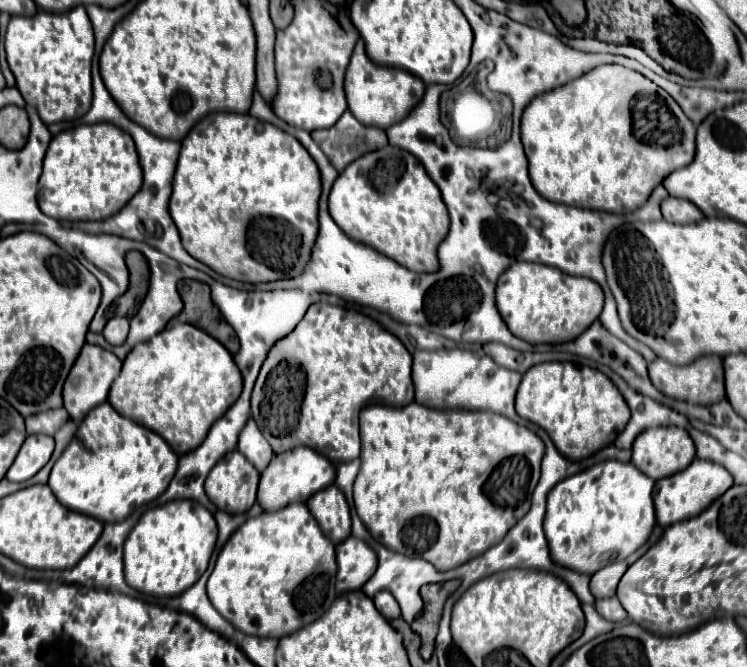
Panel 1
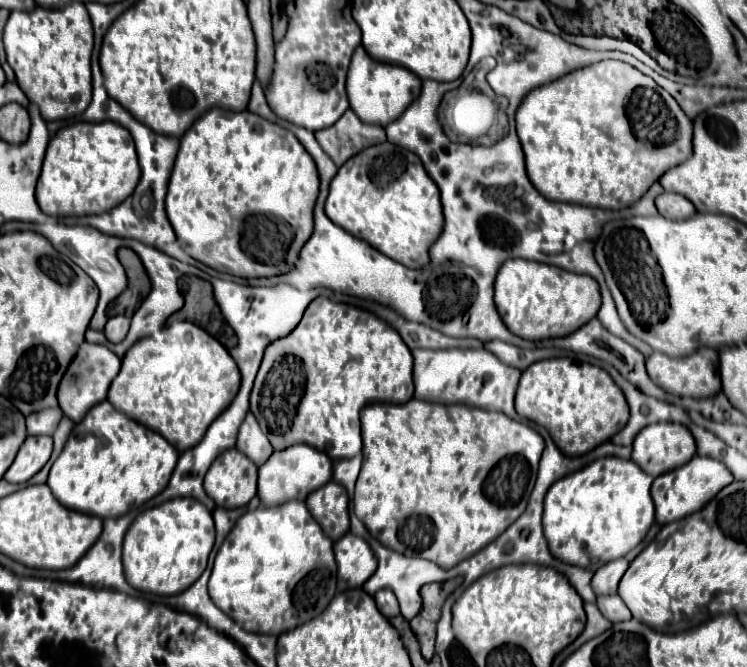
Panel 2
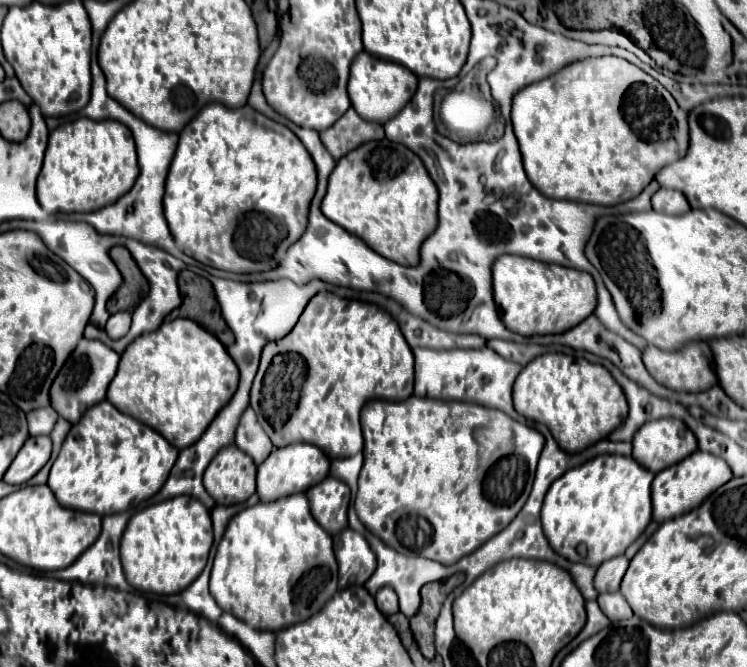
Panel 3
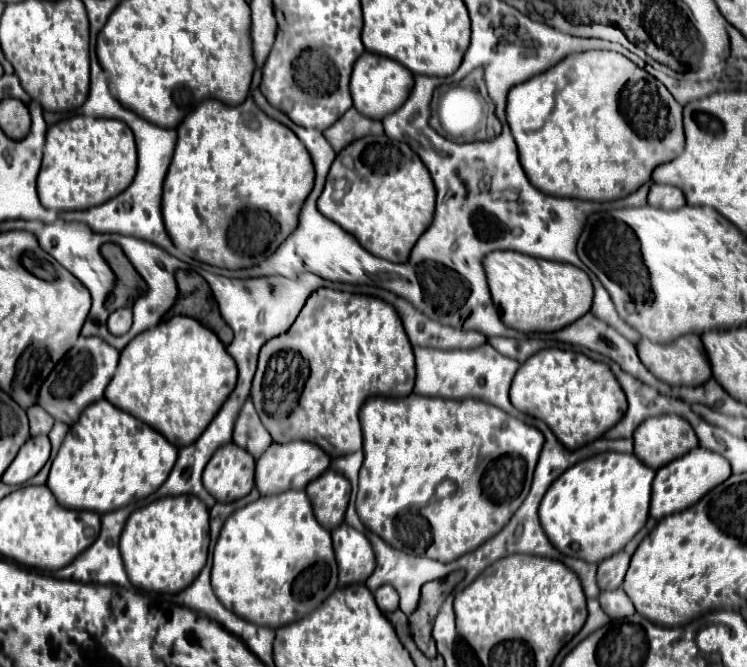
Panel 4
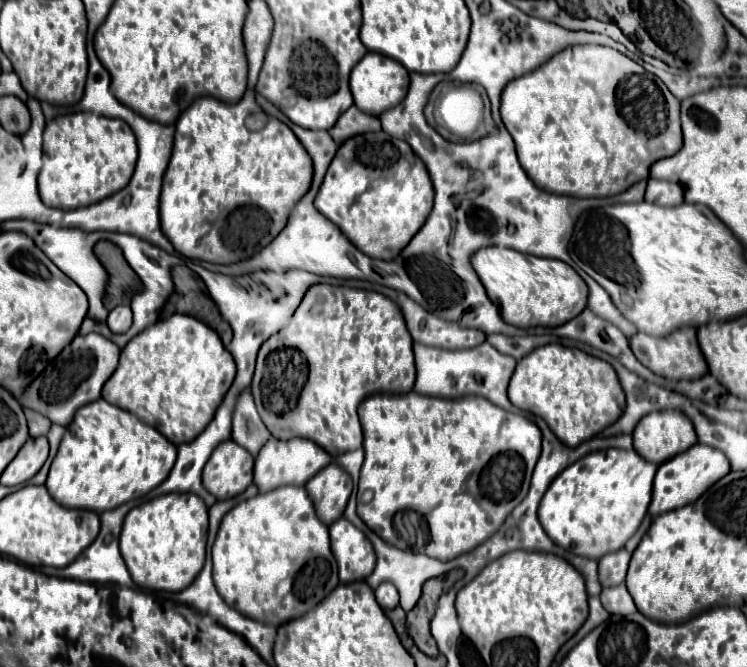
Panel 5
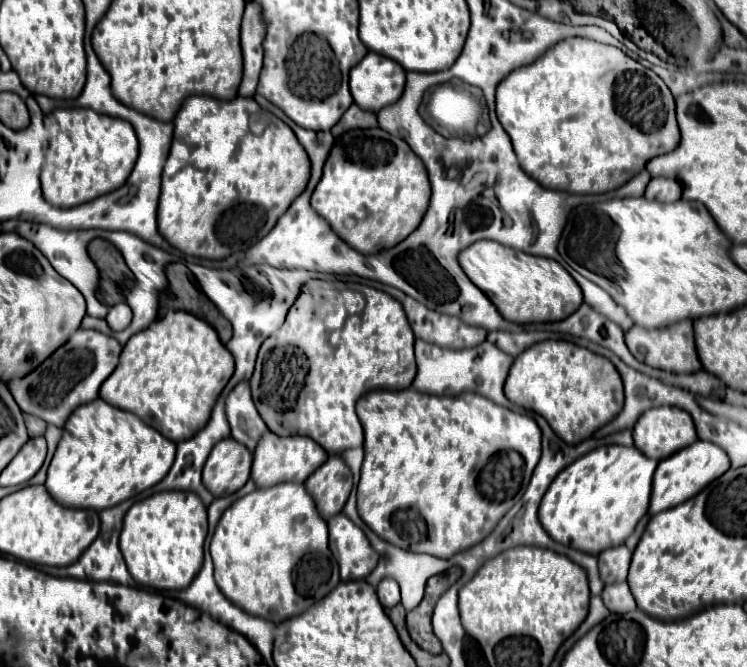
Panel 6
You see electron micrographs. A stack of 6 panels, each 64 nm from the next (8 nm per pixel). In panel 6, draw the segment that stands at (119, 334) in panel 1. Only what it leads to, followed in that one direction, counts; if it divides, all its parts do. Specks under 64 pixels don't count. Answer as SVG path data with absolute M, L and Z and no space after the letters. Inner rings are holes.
M120 302L120 304L114 304L110 310L108 310L108 316L106 316L106 322L112 330L124 330L132 320L132 310L126 302Z

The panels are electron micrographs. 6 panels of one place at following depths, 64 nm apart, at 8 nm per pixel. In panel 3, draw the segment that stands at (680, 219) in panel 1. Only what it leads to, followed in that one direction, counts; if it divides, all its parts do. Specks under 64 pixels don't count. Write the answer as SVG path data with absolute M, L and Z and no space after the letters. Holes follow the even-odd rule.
M660 188L652 196L652 208L666 212L666 214L680 214L680 212L688 212L690 204L682 192L670 190L670 188Z

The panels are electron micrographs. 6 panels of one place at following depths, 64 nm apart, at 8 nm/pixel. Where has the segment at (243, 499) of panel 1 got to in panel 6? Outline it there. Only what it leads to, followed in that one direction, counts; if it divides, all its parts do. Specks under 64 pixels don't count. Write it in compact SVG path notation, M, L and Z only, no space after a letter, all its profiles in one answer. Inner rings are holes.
M224 438L210 452L204 464L202 482L216 498L232 494L250 478L250 466L252 452L234 438Z

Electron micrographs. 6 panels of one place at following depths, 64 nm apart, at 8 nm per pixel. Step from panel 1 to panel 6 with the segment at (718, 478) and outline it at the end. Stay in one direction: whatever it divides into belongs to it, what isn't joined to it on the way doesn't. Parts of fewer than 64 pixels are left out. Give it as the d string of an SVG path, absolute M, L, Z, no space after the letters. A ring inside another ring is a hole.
M696 440L694 444L674 452L672 456L668 456L664 460L660 460L658 468L654 472L650 514L658 514L666 508L672 508L680 502L686 502L688 498L696 496L704 486L708 486L708 482L712 482L720 474L724 474L728 468L730 468L728 454L720 446L716 446L712 442L704 442L704 440Z

